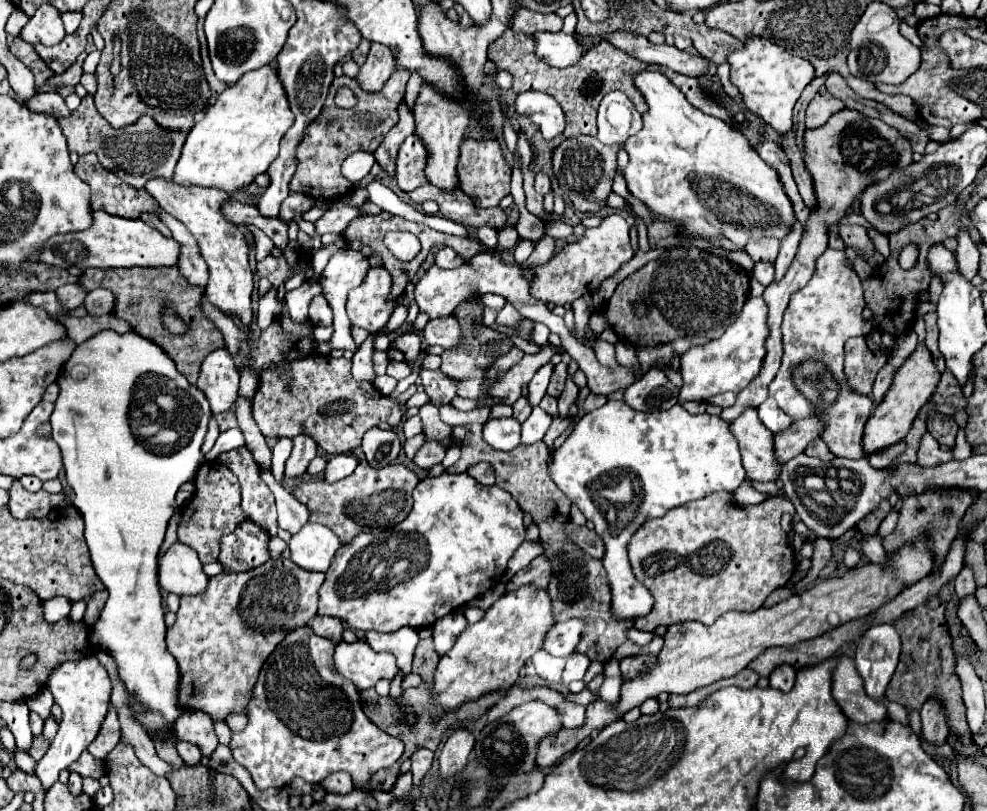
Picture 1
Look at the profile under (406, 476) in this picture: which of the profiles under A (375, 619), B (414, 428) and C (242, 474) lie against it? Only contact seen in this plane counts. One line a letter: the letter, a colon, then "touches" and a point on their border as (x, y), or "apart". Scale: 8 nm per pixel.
A: touches (388, 527)
B: apart
C: apart

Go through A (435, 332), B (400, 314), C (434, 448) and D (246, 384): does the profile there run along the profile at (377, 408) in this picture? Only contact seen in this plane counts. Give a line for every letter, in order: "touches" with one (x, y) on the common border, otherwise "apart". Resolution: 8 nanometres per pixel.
A: apart
B: apart
C: apart
D: touches (256, 388)

